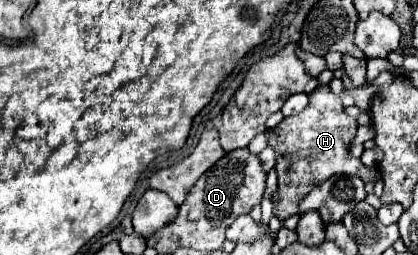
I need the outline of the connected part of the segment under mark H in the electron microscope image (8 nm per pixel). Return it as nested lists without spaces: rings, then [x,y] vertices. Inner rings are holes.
[[[318,85],[312,93],[308,93],[310,103],[304,111],[292,117],[284,117],[278,127],[268,129],[268,145],[276,151],[276,171],[278,171],[278,187],[280,187],[280,201],[274,207],[278,219],[288,219],[298,215],[298,203],[310,191],[314,183],[330,175],[358,175],[364,181],[376,181],[378,171],[368,169],[362,165],[360,159],[354,159],[350,151],[346,151],[346,143],[356,133],[356,119],[344,115],[344,107],[340,97],[328,87]]]

